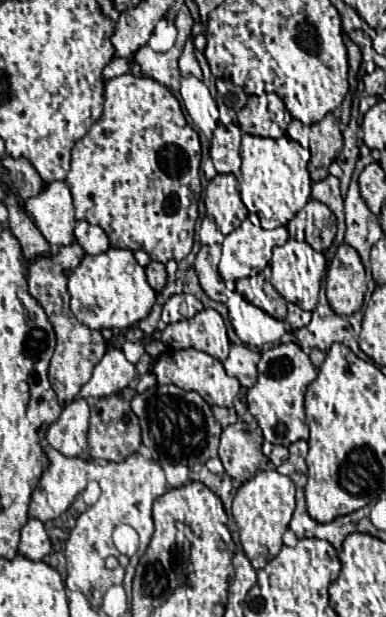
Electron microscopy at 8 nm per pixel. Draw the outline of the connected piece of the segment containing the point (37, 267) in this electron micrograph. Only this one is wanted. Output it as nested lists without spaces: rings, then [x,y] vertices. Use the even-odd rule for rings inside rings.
[[[74,242],[68,246],[60,246],[56,254],[44,254],[38,256],[34,262],[26,266],[26,282],[28,282],[28,292],[38,300],[38,304],[44,308],[54,334],[56,334],[56,350],[50,362],[48,378],[50,384],[58,396],[60,404],[72,402],[80,388],[88,382],[88,376],[92,374],[92,368],[102,360],[106,352],[106,340],[98,330],[92,330],[78,322],[70,310],[70,294],[68,294],[68,276],[70,272],[84,260],[86,252],[84,248]]]

